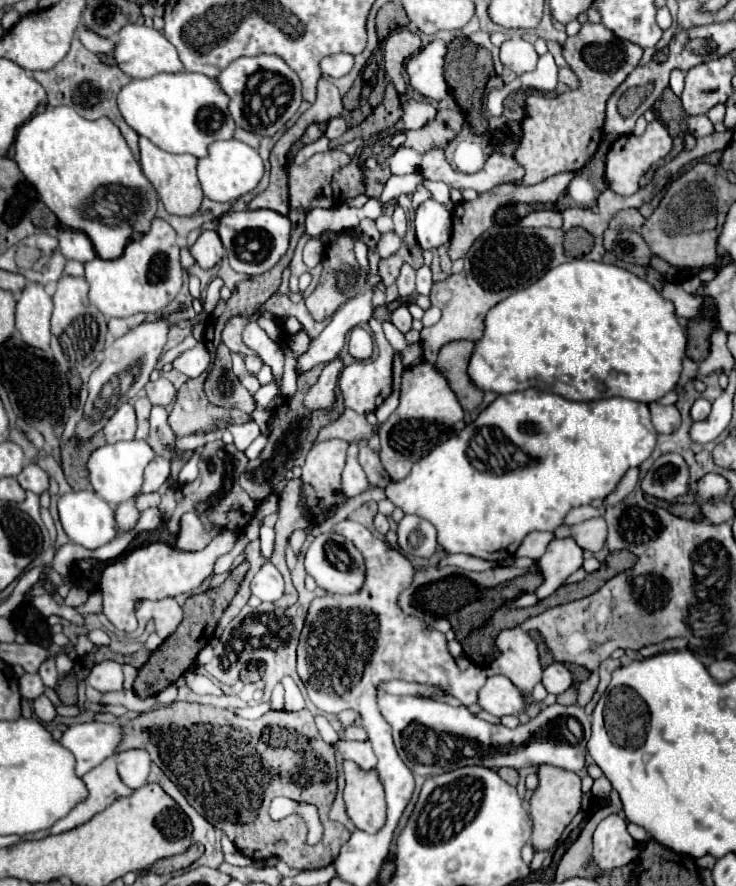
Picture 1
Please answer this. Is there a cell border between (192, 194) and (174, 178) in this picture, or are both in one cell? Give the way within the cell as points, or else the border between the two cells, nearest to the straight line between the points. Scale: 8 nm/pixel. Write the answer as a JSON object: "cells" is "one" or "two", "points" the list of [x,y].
{"cells":"one","points":[[183,188]]}

